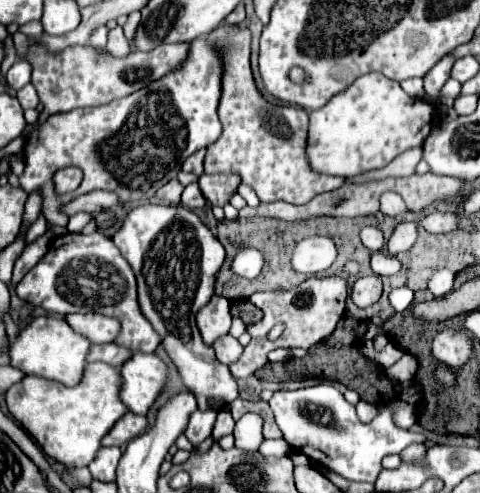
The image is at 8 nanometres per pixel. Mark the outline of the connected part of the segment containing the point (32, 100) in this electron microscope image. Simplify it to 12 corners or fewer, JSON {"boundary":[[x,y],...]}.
{"boundary":[[28,84],[18,90],[18,100],[24,110],[38,106],[38,94]]}

